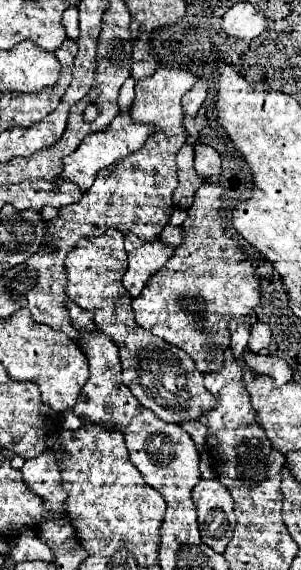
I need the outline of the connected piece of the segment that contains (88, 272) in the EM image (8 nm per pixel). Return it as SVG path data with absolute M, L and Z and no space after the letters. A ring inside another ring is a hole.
M109 230L95 238L79 240L73 252L67 254L67 296L83 310L93 312L95 324L117 346L123 366L123 384L133 392L141 406L149 408L165 422L181 424L185 420L197 420L203 412L215 406L215 396L205 388L203 374L197 372L193 360L177 346L163 342L145 328L139 328L131 308L131 296L123 288L121 278L127 270L127 252L123 248L123 234Z

